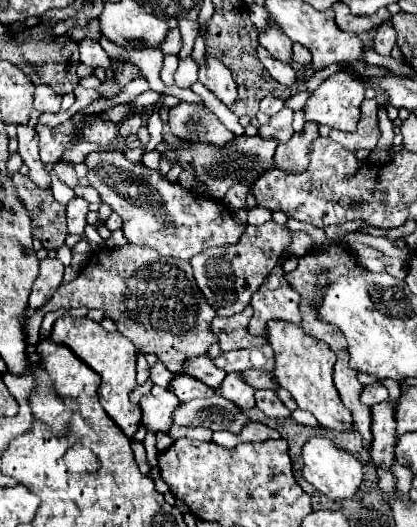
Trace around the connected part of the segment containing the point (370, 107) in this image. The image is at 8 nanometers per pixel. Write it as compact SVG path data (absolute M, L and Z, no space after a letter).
M365 99L361 105L361 119L354 132L331 131L329 135L335 143L349 151L367 149L371 151L377 145L379 139L379 127L377 127L377 101Z

